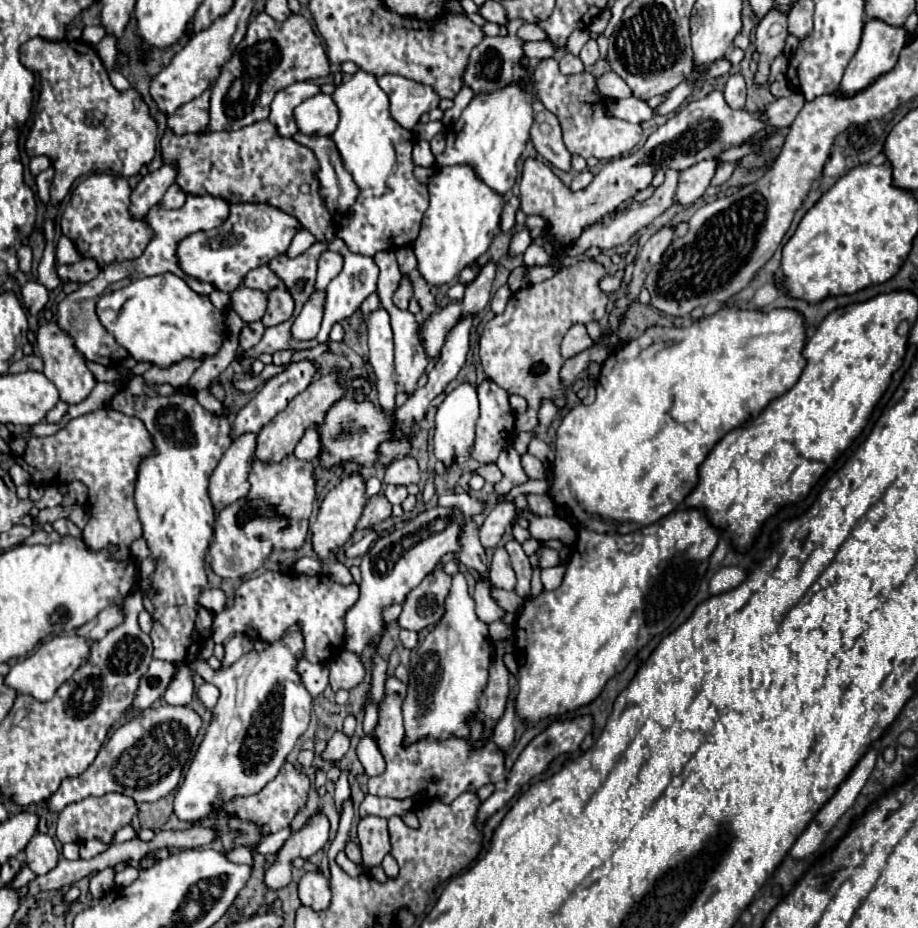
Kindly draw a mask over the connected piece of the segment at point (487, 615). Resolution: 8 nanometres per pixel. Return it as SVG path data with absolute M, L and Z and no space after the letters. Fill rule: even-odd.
M477 583L473 599L475 599L475 603L477 603L477 617L479 617L481 621L493 623L493 621L499 621L499 619L505 615L505 611L493 601L489 583Z

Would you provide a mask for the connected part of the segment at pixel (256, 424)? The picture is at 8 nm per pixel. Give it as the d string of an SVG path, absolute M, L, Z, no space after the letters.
M303 359L303 361L295 361L295 363L289 363L281 373L277 373L275 377L271 377L263 387L261 391L237 413L237 419L233 423L233 437L237 437L237 433L259 433L263 425L267 425L281 409L285 409L285 405L297 395L301 393L301 389L307 389L307 385L311 383L313 375L315 375L315 363L309 361L309 359Z

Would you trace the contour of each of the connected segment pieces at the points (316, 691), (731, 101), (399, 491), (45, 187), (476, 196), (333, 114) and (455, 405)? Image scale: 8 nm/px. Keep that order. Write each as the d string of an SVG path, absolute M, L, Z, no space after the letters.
M299 659L295 665L295 671L301 677L303 687L309 691L309 695L315 699L323 693L323 689L329 685L329 667L327 665L313 665L305 659Z
M731 75L727 85L725 85L725 101L727 101L727 105L731 109L743 109L745 95L747 95L745 79L741 75Z
M387 485L385 487L385 497L391 505L399 505L407 497L407 489L401 485Z
M50 166L48 169L42 171L36 176L38 196L45 205L50 201L50 187L54 174L55 170L53 166Z
M467 165L441 167L429 181L429 207L423 215L419 235L413 243L417 271L429 285L455 281L463 267L475 263L487 249L499 227L503 197L481 183Z
M315 95L293 111L295 123L305 135L331 135L337 129L337 105L333 105L331 95Z
M463 379L445 395L445 401L437 407L435 437L433 437L435 457L441 461L449 461L451 467L455 467L457 463L465 463L469 459L469 449L473 447L477 417L479 417L477 387L469 379Z

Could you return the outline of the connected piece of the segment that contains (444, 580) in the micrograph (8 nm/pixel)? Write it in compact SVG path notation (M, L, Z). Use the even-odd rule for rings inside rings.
M443 567L431 571L415 589L407 593L403 601L403 611L399 615L399 625L411 631L421 631L425 627L437 625L445 613L445 599L451 589L451 579L453 575L445 573Z

